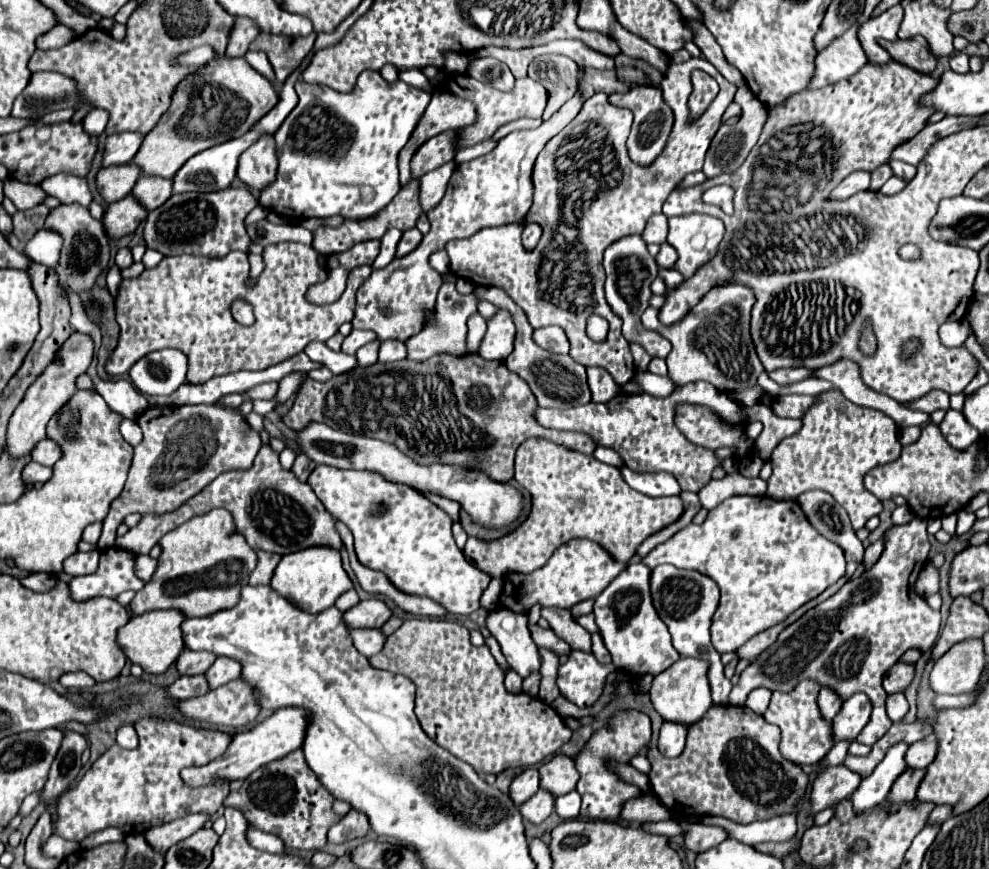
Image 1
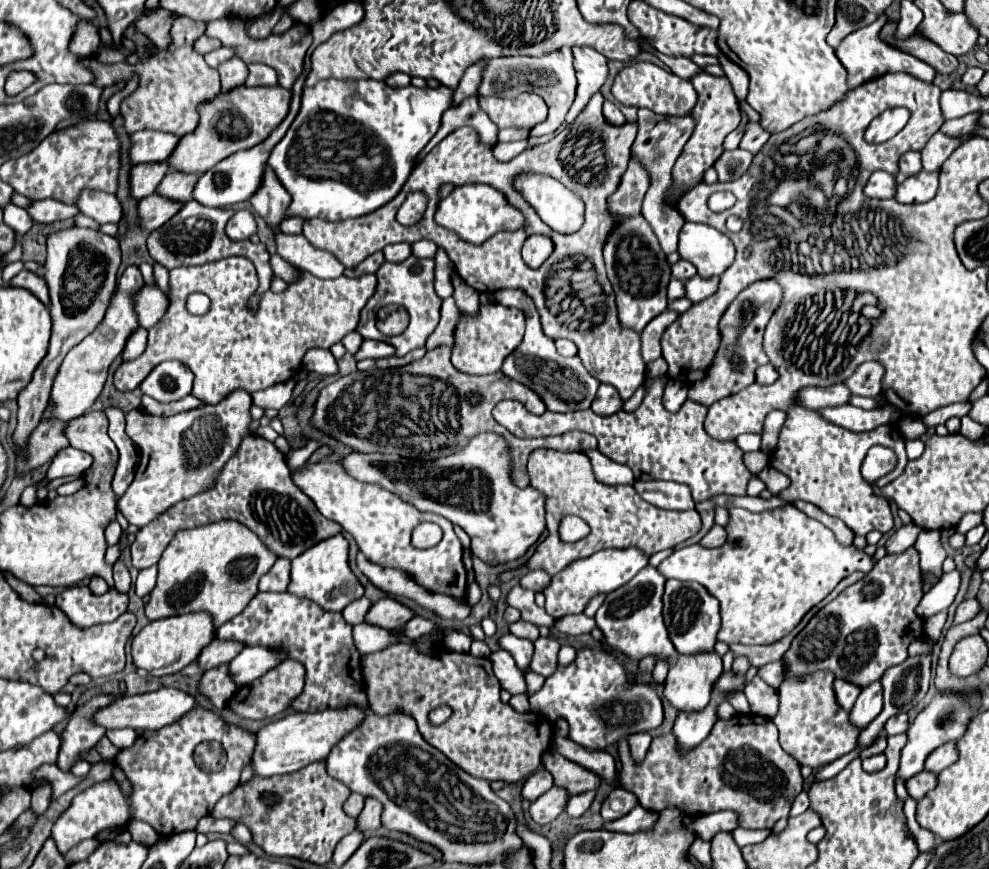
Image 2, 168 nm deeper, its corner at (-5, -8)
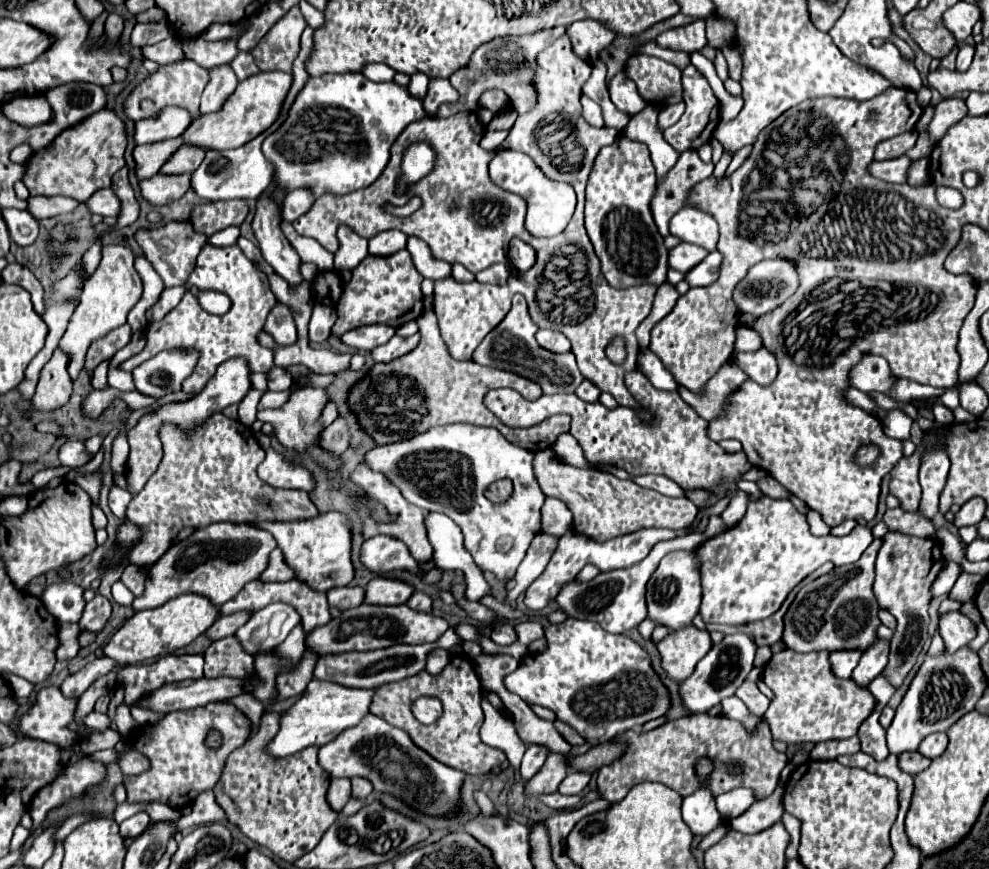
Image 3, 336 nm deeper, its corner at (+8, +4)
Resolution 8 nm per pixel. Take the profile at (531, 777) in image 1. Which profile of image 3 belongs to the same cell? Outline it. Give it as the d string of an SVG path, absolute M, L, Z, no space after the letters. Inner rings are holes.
M536 744L528 746L526 754L522 758L522 766L520 766L522 778L530 780L542 768L542 764L546 762L546 758L548 758L548 748L546 746L536 746Z

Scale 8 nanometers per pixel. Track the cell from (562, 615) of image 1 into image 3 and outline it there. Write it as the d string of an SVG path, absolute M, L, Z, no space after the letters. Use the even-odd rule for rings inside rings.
M470 424L438 426L438 428L430 428L430 432L422 432L422 436L378 446L370 450L364 460L370 464L370 468L386 474L386 478L402 490L408 502L424 510L442 512L450 516L460 526L464 534L466 550L470 552L478 568L482 572L496 574L498 580L510 580L510 576L516 574L516 568L524 560L532 538L538 532L542 532L540 508L546 496L542 494L538 480L534 476L534 468L532 468L534 454L504 440L504 436L496 428L476 428ZM498 478L510 478L514 484L512 496L502 504L494 504L484 496L484 490L490 486L490 482L496 482Z

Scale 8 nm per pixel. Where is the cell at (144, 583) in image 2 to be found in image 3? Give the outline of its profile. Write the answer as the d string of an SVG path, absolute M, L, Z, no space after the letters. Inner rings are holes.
M130 564L130 568L122 572L122 582L134 594L134 598L138 598L144 592L144 578L146 578L146 570L134 564Z

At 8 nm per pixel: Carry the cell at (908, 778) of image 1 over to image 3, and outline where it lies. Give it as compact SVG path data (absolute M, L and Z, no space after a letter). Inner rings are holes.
M902 752L902 756L898 756L898 766L904 772L916 776L918 772L922 772L922 770L926 770L930 766L930 758L922 756L920 752Z

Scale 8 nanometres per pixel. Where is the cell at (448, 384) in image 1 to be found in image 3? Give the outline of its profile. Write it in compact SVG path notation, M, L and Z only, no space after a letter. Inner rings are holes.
M424 310L418 318L420 326L420 344L406 356L390 362L376 364L370 374L362 382L358 382L350 390L350 406L356 412L362 428L378 442L390 444L398 440L408 440L416 434L426 432L428 428L440 424L474 424L474 426L492 426L502 432L506 440L514 446L526 448L530 452L546 450L556 442L556 438L570 430L570 416L558 414L546 418L542 424L534 424L530 428L510 428L504 426L482 402L488 390L496 388L512 388L520 392L524 398L533 401L538 399L542 390L536 382L526 380L518 374L506 370L494 370L488 366L480 366L472 360L454 360L440 336L438 322L432 310Z

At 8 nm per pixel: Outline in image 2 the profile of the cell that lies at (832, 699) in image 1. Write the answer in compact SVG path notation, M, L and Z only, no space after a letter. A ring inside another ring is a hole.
M835 680L833 684L833 690L835 690L835 698L837 698L837 704L843 706L843 710L851 710L853 704L855 704L855 698L859 696L861 688L851 684L851 682L845 682L845 680Z

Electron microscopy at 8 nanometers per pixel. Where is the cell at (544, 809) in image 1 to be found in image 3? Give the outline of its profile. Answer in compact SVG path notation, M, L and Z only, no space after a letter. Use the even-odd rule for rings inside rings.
M554 752L548 754L546 764L526 784L526 794L528 796L542 796L542 794L556 792L558 784L564 780L568 770L570 770L570 764L568 764L566 754L554 754Z

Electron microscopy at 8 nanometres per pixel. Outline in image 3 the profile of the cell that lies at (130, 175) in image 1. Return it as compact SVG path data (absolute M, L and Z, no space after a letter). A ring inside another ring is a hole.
M170 138L162 142L142 144L134 148L134 160L136 160L136 174L140 180L150 178L160 172L160 168L168 162L168 158L182 146L184 142L180 138Z

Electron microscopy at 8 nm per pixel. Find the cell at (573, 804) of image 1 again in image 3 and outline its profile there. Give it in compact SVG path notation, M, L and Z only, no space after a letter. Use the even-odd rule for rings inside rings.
M570 770L568 776L560 782L558 792L562 792L562 794L580 794L580 792L588 786L590 776L592 776L592 774L578 772L578 770Z

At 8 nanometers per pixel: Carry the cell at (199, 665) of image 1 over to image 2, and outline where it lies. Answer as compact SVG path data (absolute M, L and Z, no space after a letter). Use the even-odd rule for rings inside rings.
M213 640L199 654L197 666L203 672L207 672L211 668L217 668L219 664L229 664L241 650L243 650L243 644L241 642L233 642L233 640Z

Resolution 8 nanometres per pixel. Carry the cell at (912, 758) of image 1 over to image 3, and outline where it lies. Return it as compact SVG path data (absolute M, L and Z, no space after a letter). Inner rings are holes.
M944 732L930 734L930 736L926 736L926 740L922 740L920 754L924 754L926 758L936 758L946 750L946 746L948 746L948 736Z

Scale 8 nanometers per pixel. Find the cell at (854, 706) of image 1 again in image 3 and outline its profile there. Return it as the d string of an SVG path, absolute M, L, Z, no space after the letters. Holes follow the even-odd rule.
M878 638L878 644L870 644L870 648L866 648L866 652L862 654L858 666L852 672L854 682L860 684L860 686L868 686L870 680L874 680L874 676L878 676L886 668L888 650L890 650L888 640Z

